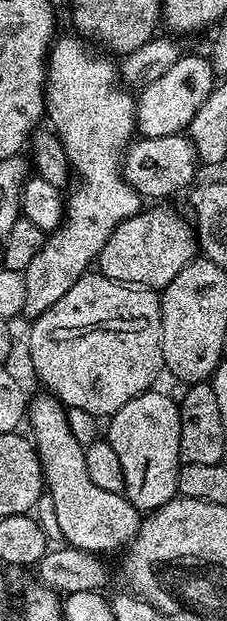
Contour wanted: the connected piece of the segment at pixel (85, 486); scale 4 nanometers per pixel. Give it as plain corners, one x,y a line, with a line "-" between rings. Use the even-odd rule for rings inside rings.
51,394
43,395
29,403
26,420
29,425
32,423
30,436
36,445
36,453
44,471
44,487
47,499
52,499
52,516
56,519
56,528
64,535
63,543
83,552
95,552
97,554
116,551
119,553
121,550
127,549
133,538
136,537
136,531
140,529
142,513
128,501
127,496
119,492
101,490
91,480
90,473
86,471
85,445
79,444
74,438
64,405

